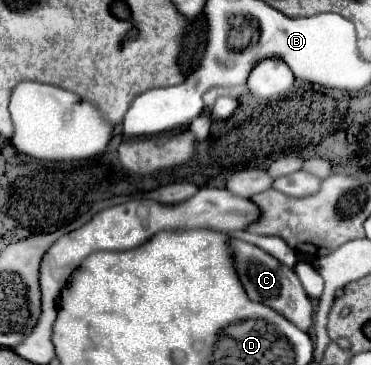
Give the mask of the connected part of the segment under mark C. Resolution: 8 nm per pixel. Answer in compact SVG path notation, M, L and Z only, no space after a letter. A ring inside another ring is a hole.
M232 240L232 250L234 250L234 258L236 258L238 276L244 284L250 300L268 304L270 308L280 312L286 320L296 324L300 330L308 332L314 324L314 306L312 306L312 300L308 298L308 294L304 292L296 272L288 266L282 266L274 256L256 248L254 244L248 244L242 240Z

